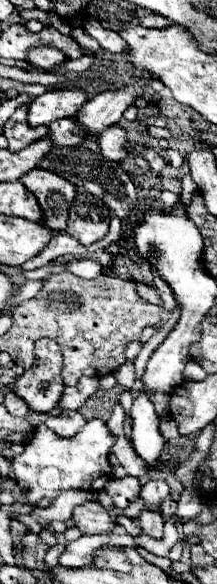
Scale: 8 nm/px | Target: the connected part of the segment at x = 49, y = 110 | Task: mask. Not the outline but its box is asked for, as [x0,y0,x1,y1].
[27,88,87,126]

